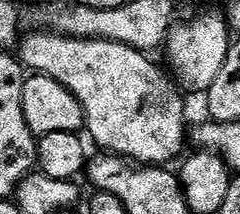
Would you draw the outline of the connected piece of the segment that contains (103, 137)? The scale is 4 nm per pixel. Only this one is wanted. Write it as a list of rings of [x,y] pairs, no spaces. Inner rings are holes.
[[[33,31],[37,33],[26,32],[19,41],[19,60],[26,70],[32,71],[34,74],[50,77],[55,79],[63,87],[67,87],[67,91],[71,91],[75,95],[75,99],[79,99],[79,103],[85,112],[85,129],[90,133],[95,140],[101,144],[102,150],[110,153],[118,153],[120,157],[127,157],[131,161],[136,161],[142,165],[155,165],[158,167],[164,166],[165,161],[169,161],[172,157],[180,158],[182,156],[181,148],[184,147],[185,141],[187,145],[187,129],[185,133],[185,101],[181,89],[178,88],[176,80],[168,72],[166,74],[155,62],[152,61],[152,56],[146,55],[140,49],[132,49],[130,45],[123,43],[115,43],[114,41],[99,41],[87,37],[64,37],[62,33],[54,33],[52,31]]]

